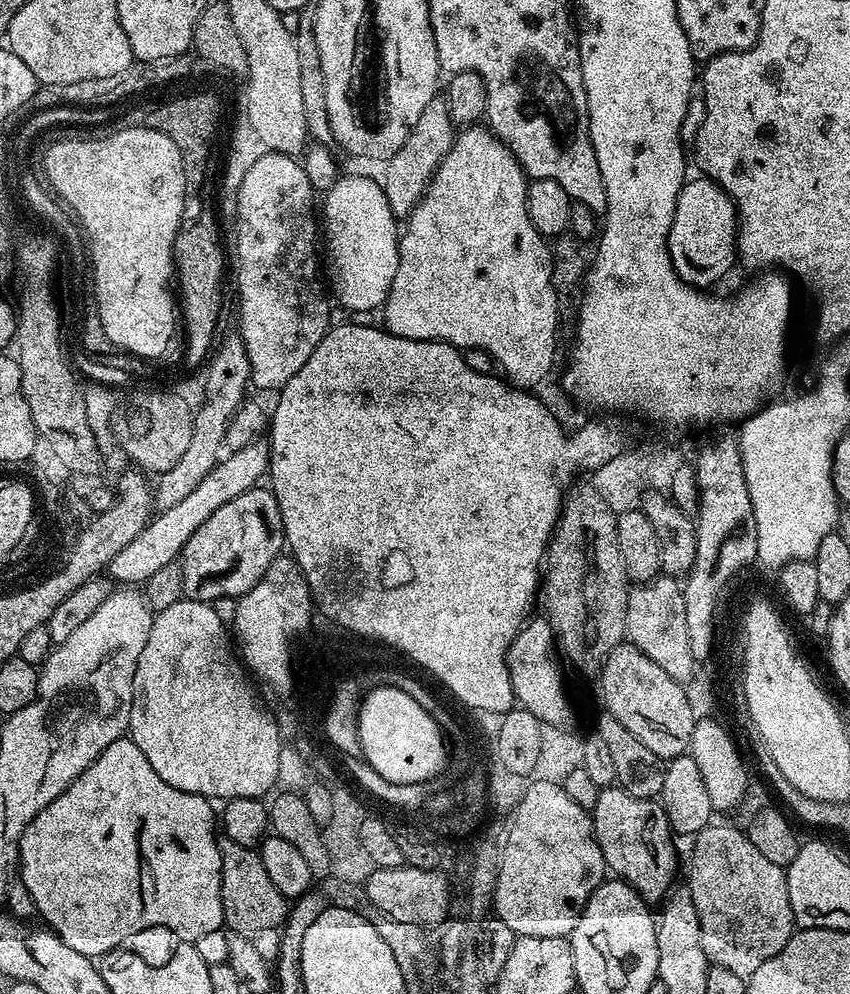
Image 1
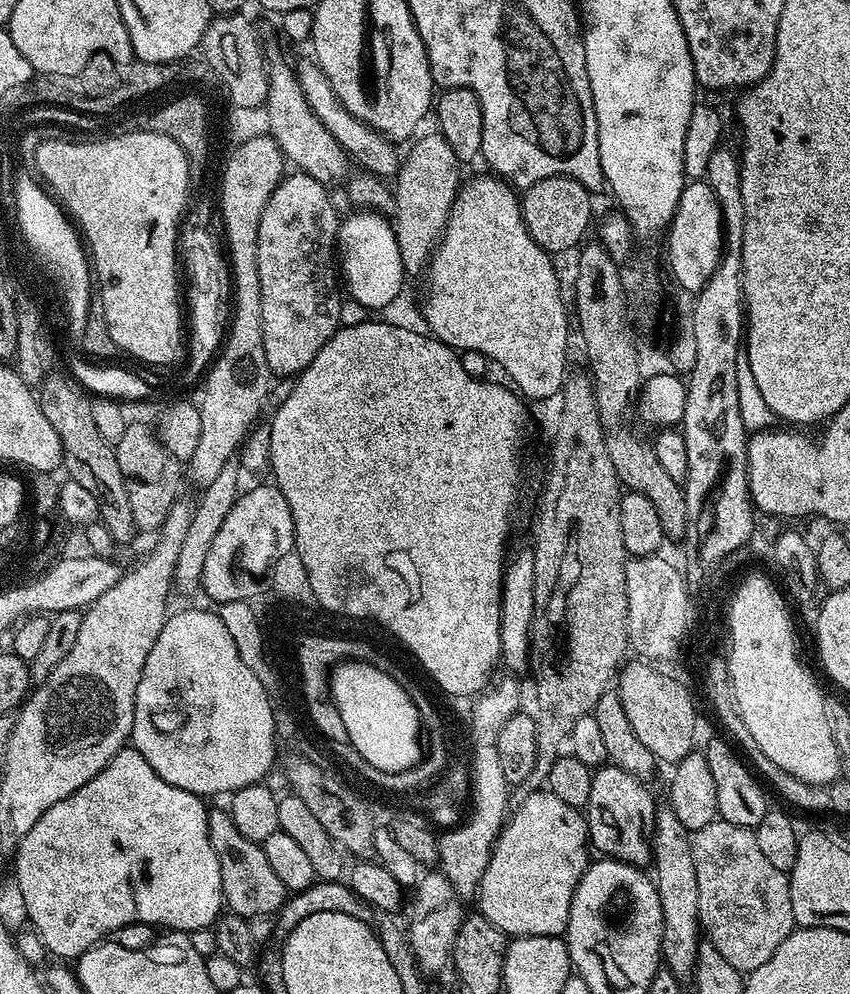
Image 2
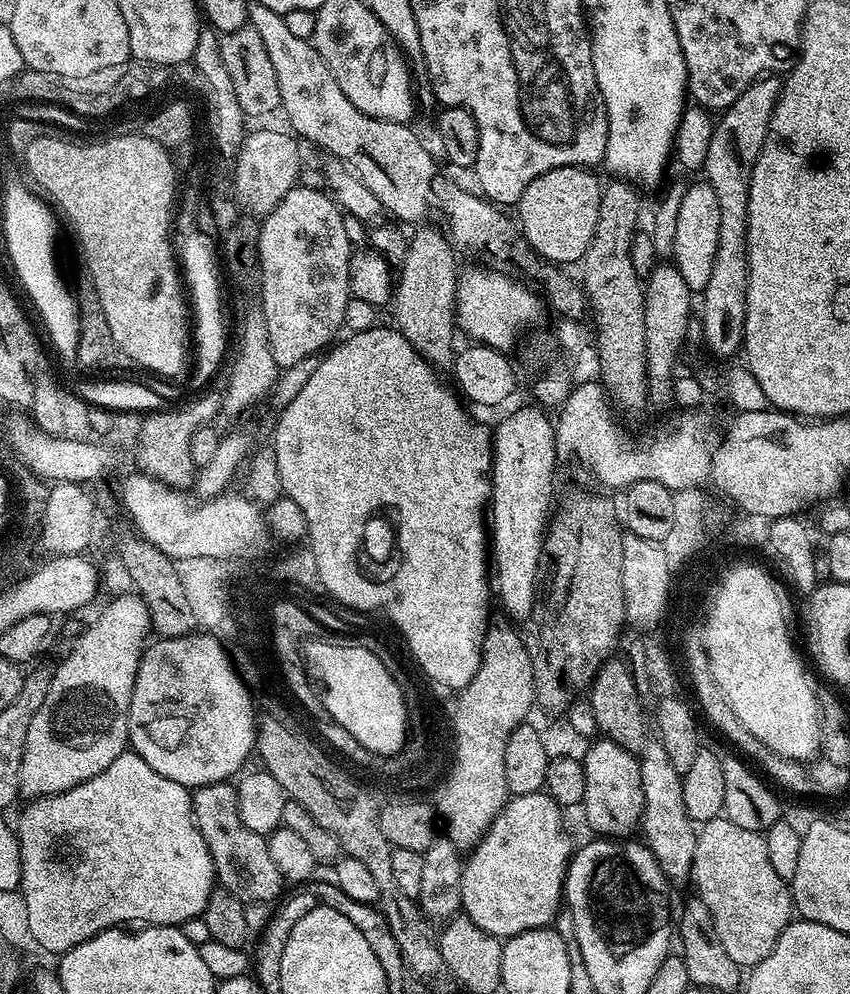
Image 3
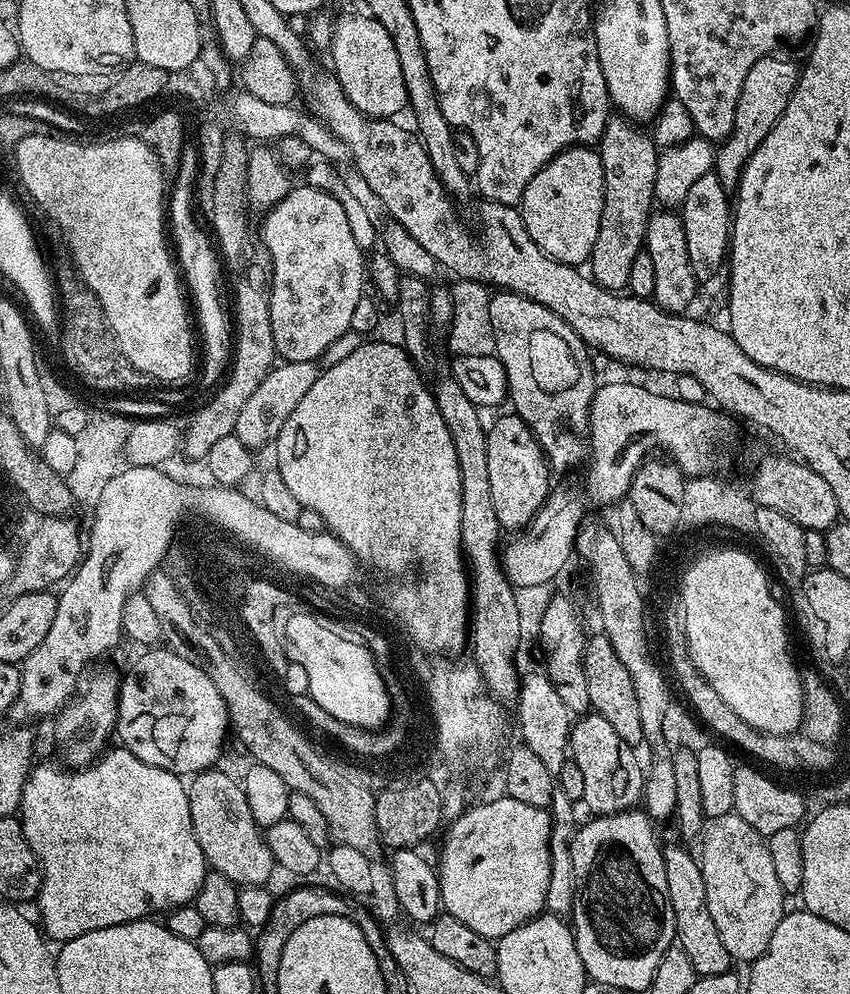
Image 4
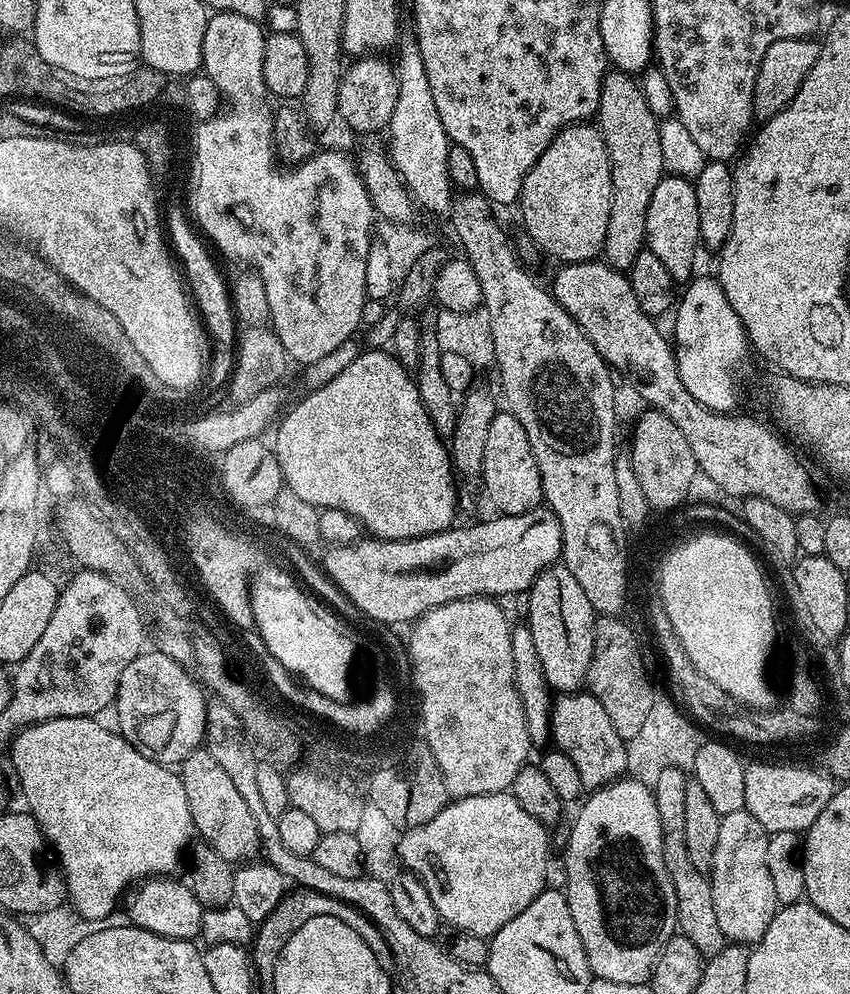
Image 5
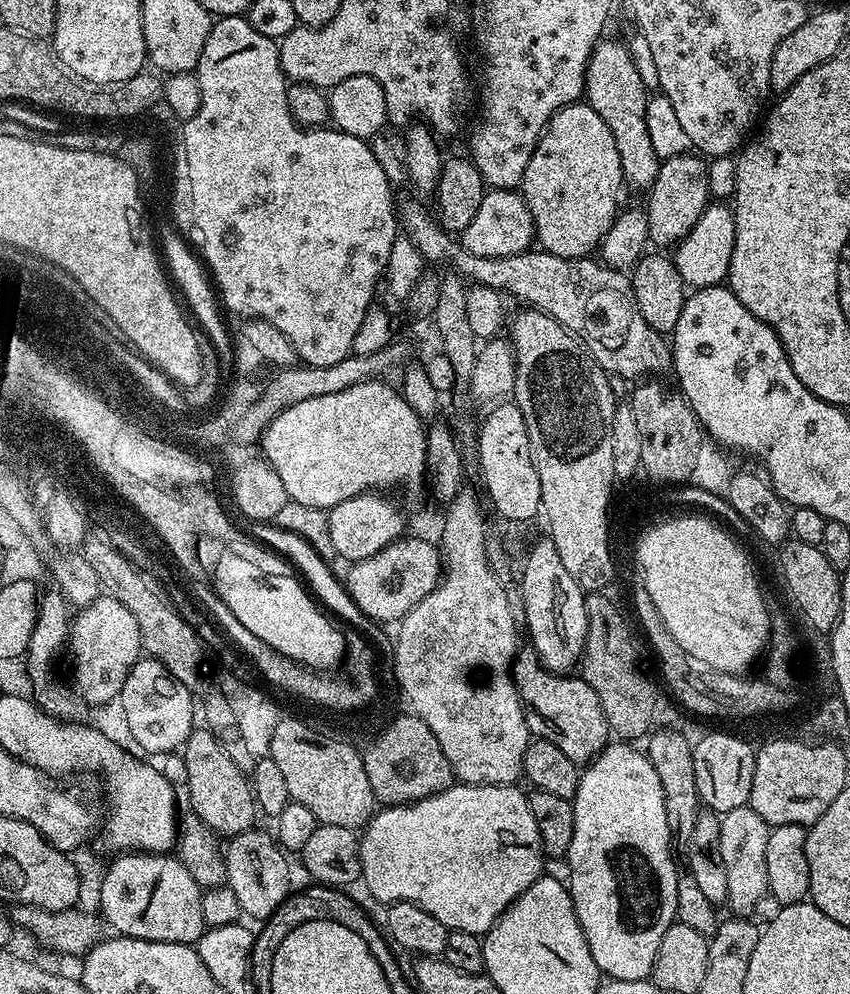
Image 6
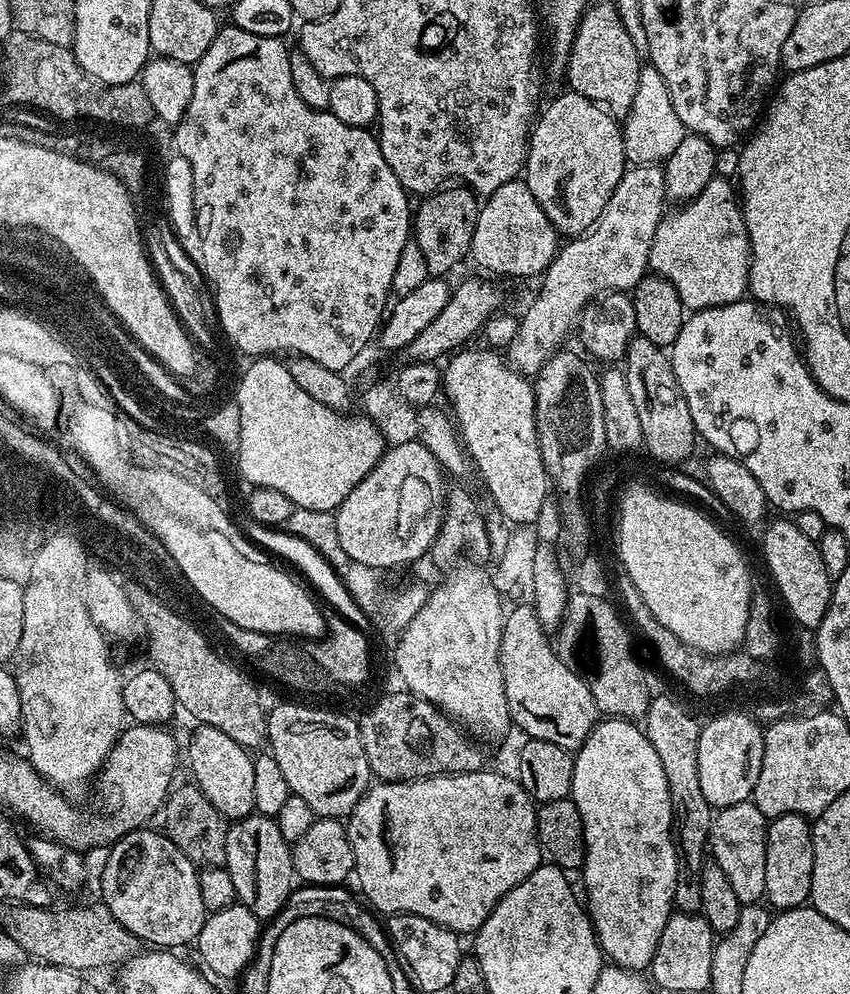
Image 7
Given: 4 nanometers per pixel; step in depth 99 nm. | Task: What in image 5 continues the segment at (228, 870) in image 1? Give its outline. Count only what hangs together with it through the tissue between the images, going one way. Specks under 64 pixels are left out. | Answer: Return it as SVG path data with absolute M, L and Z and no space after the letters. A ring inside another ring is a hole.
M205 750L194 751L179 765L178 775L186 790L195 835L216 853L222 854L222 858L233 862L251 861L261 851L258 828L245 799L238 794L237 787L217 759Z

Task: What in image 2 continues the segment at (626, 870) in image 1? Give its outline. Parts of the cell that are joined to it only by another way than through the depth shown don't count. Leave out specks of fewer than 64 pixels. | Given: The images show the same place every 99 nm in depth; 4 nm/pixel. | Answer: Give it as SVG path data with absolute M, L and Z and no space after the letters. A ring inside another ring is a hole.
M611 762L597 767L590 782L590 802L586 809L588 839L597 853L627 864L644 866L652 858L652 835L658 800L652 797L649 785L631 777Z

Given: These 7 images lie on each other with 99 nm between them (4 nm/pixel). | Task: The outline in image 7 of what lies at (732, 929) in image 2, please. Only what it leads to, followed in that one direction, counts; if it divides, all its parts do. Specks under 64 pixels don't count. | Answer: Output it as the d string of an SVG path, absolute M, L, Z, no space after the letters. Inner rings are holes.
M743 800L729 808L721 808L713 815L712 829L708 835L707 847L711 859L726 874L734 894L738 894L741 905L757 903L764 896L766 886L766 834L769 817L758 810L751 800Z

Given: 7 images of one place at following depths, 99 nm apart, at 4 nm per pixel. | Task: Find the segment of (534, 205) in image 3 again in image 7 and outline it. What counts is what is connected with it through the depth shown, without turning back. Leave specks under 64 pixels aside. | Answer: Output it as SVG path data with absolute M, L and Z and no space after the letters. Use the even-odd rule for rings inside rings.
M564 90L561 96L556 96L548 105L543 105L542 111L537 115L532 131L528 138L528 156L524 159L524 170L522 179L525 184L530 186L530 194L534 194L534 198L538 202L538 206L542 206L542 210L546 210L546 218L550 218L550 222L556 228L557 233L564 238L575 238L588 232L598 222L598 218L602 214L602 210L606 210L606 202L610 202L610 194L614 194L614 186L618 186L618 182L622 178L626 167L626 157L624 155L624 133L621 125L612 117L602 106L598 106L594 102L590 102L590 98L582 98L582 94L571 90Z

